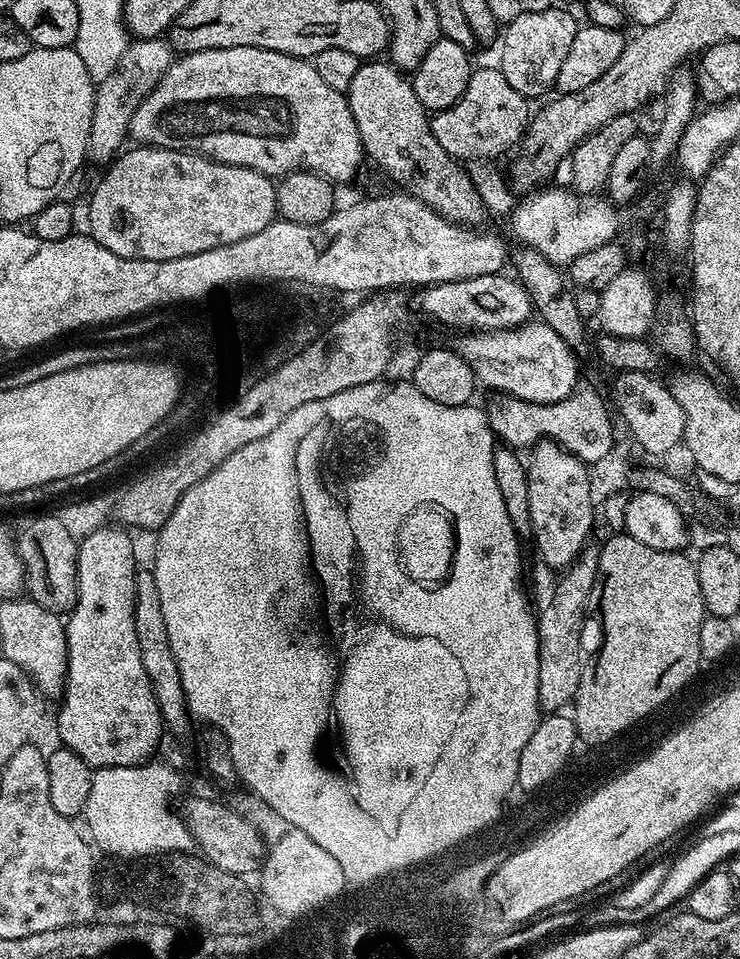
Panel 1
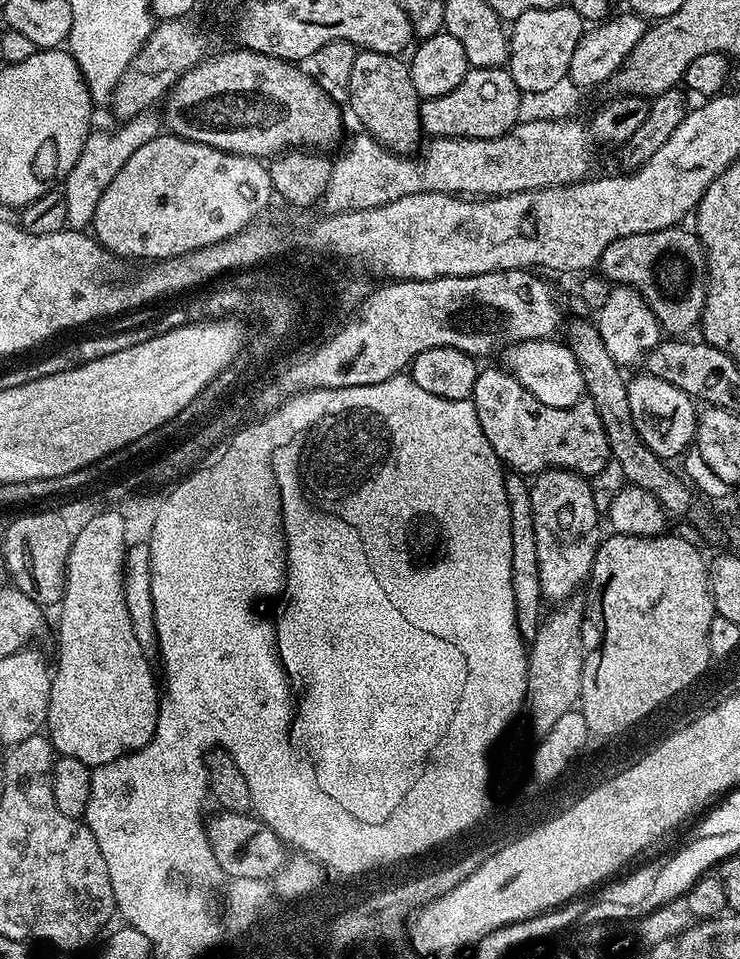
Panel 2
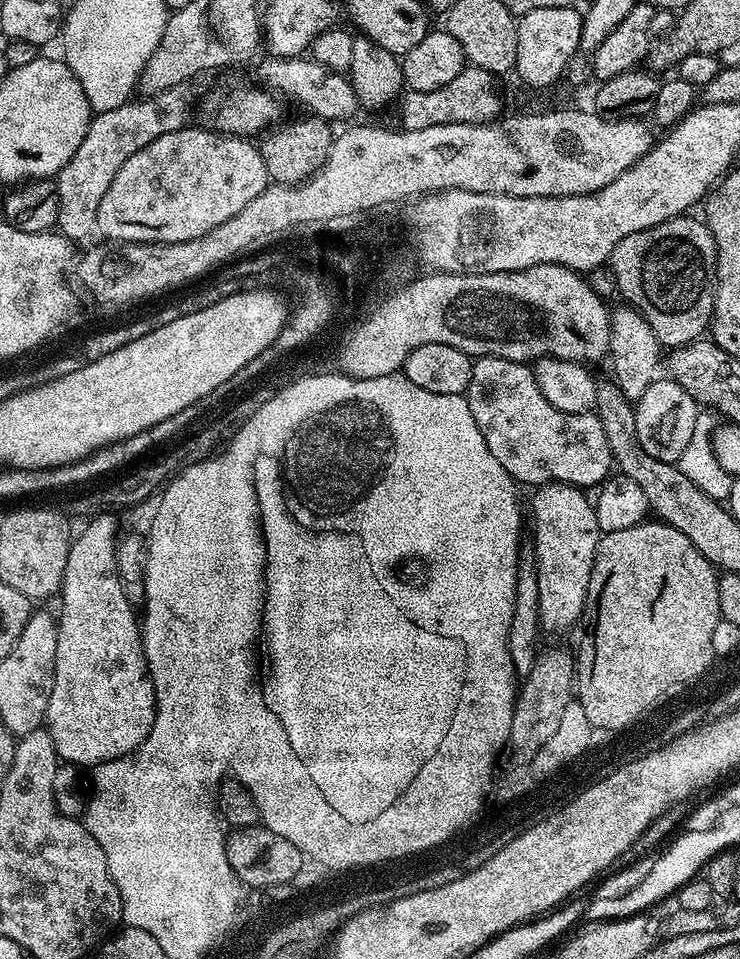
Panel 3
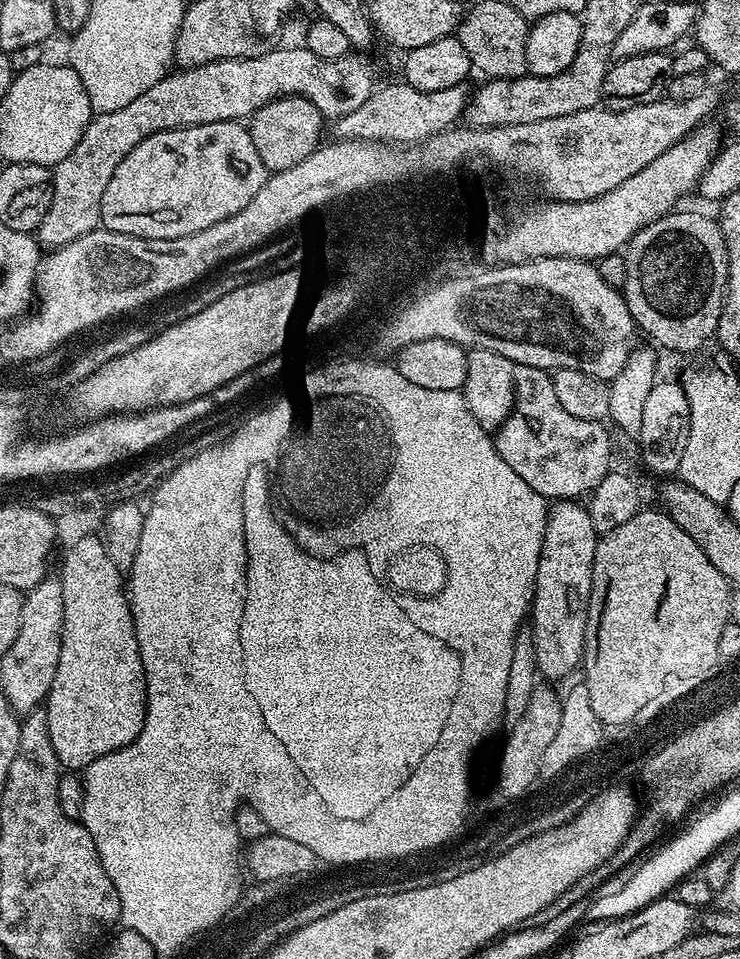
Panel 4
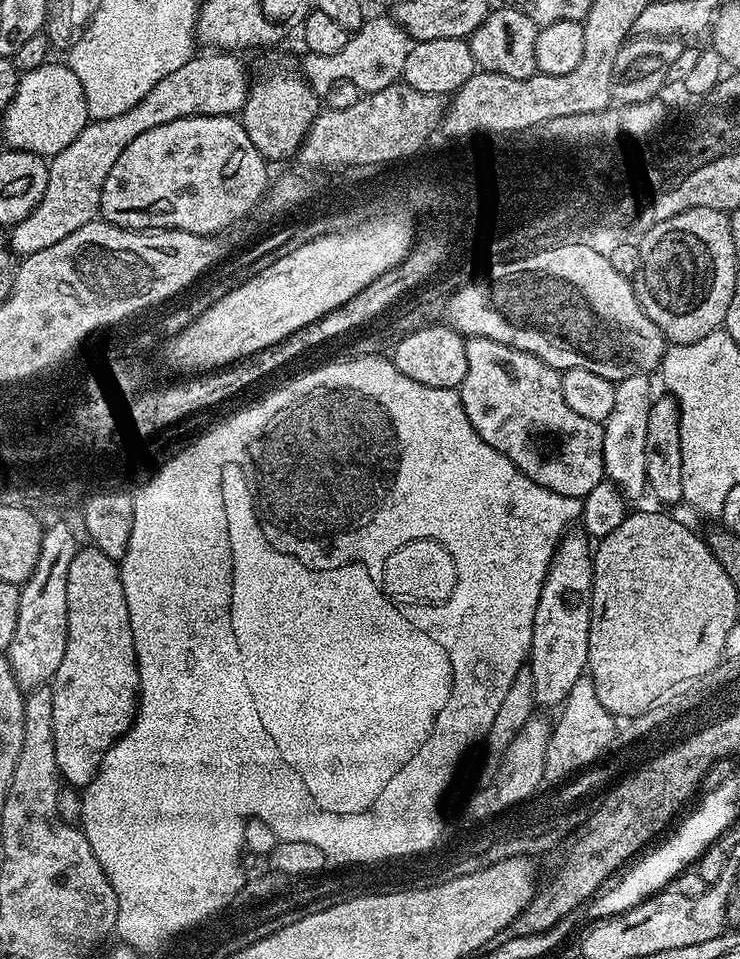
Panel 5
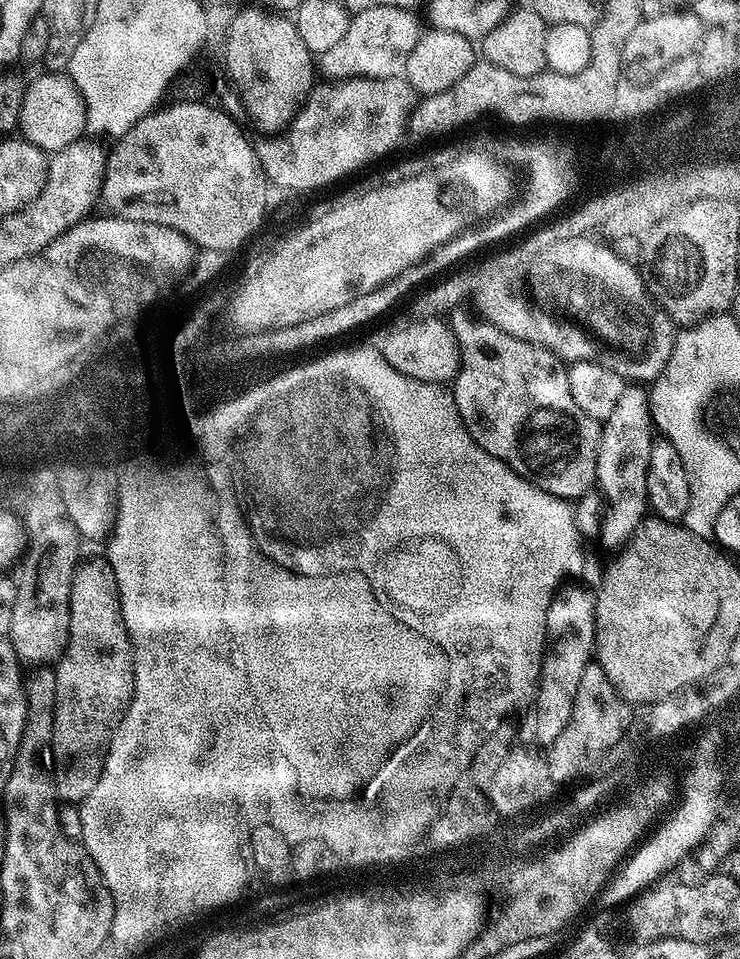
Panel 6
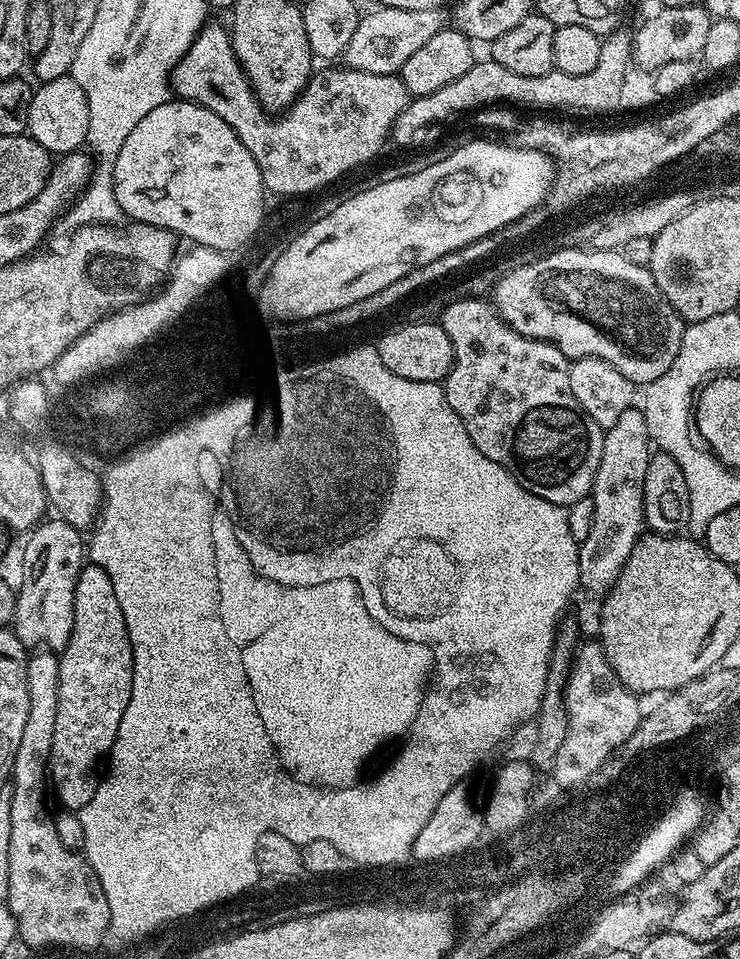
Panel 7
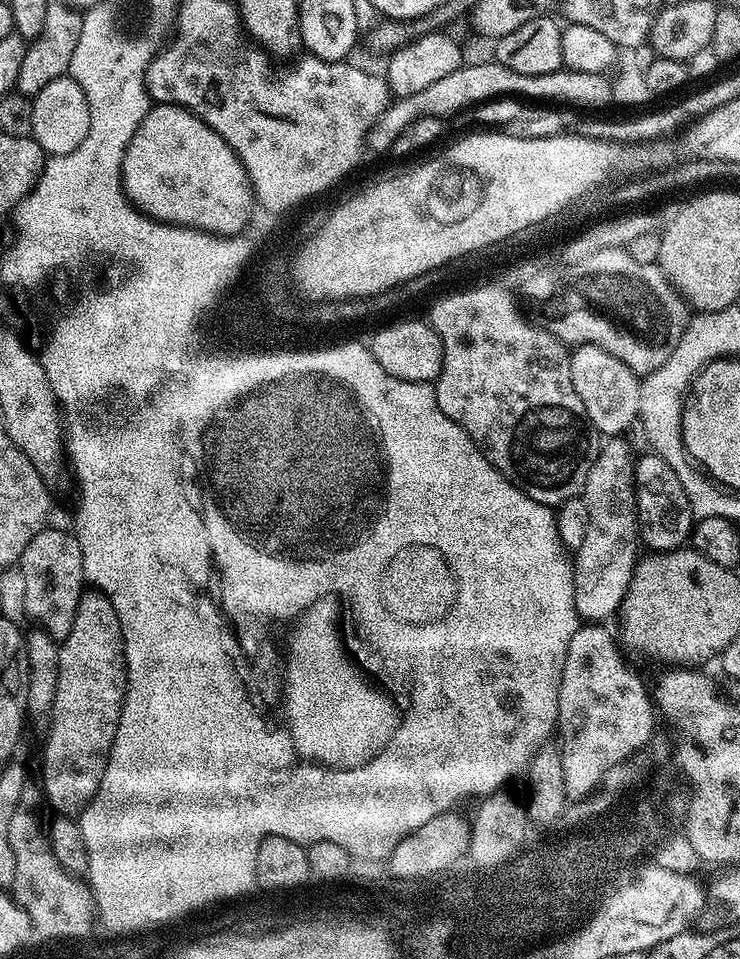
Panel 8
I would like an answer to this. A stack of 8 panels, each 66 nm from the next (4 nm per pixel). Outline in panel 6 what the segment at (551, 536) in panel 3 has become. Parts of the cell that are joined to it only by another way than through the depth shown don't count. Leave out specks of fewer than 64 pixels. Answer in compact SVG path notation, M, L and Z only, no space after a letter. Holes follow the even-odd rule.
M568 582L552 597L546 610L546 643L540 657L540 676L536 679L536 740L547 746L562 734L570 718L574 694L582 682L582 670L593 659L596 646L596 598L583 583Z

